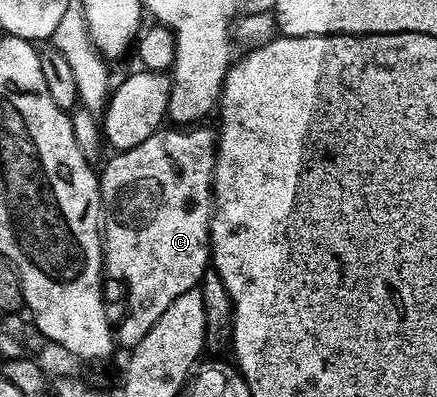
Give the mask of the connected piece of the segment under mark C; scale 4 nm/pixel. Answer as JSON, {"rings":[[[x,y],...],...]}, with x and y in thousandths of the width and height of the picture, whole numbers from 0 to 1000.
{"rings":[[[375,317],[352,335],[334,358],[316,358],[316,368],[288,373],[263,385],[265,395],[227,436],[229,511],[233,516],[233,612],[238,617],[238,670],[249,698],[277,695],[293,723],[293,788],[284,809],[270,816],[270,856],[286,879],[300,882],[325,861],[325,851],[380,791],[380,771],[407,751],[407,741],[426,741],[426,730],[451,723],[469,685],[481,675],[481,617],[485,610],[485,526],[490,521],[490,456],[494,451],[494,378],[499,332],[492,320],[469,317]]]}

